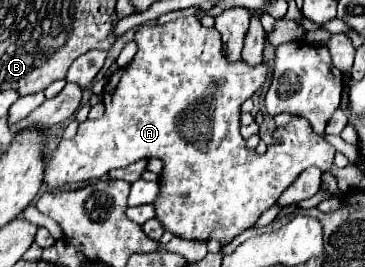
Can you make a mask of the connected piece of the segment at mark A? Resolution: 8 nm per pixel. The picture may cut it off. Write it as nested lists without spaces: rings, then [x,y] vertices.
[[[183,16],[183,18],[177,18],[173,22],[167,22],[167,24],[143,24],[137,34],[135,34],[135,42],[139,44],[139,52],[135,54],[133,62],[125,68],[119,68],[111,78],[109,82],[105,84],[105,90],[103,90],[103,104],[105,104],[105,114],[99,118],[99,120],[91,120],[91,122],[83,122],[75,134],[75,138],[71,140],[61,140],[57,150],[51,154],[51,156],[45,156],[43,162],[45,162],[45,176],[43,176],[43,184],[49,188],[49,190],[57,190],[57,188],[63,188],[67,184],[75,184],[75,182],[87,182],[87,180],[97,180],[101,176],[105,176],[109,170],[121,166],[121,164],[131,164],[135,160],[141,160],[141,158],[159,158],[163,162],[163,172],[159,174],[159,186],[161,186],[161,196],[157,196],[157,200],[153,202],[155,206],[155,218],[163,224],[163,228],[167,232],[173,232],[177,238],[183,238],[183,240],[199,240],[199,242],[207,242],[207,240],[217,240],[221,244],[221,248],[227,246],[233,238],[237,238],[241,232],[245,232],[249,226],[253,226],[257,222],[257,218],[267,210],[271,208],[279,196],[283,194],[285,188],[289,188],[289,184],[293,184],[293,180],[303,172],[307,170],[309,166],[319,166],[323,172],[327,172],[333,164],[333,156],[335,156],[335,148],[319,134],[315,134],[311,130],[311,124],[303,118],[303,116],[295,116],[287,126],[281,126],[281,128],[275,128],[273,132],[273,142],[269,144],[267,152],[263,156],[259,156],[257,152],[251,152],[245,144],[245,140],[241,138],[239,134],[239,114],[241,114],[241,104],[249,98],[249,86],[251,86],[251,80],[263,80],[267,78],[267,66],[265,64],[259,64],[257,68],[251,68],[247,66],[243,60],[241,62],[235,62],[235,64],[229,64],[227,58],[223,56],[223,46],[221,46],[221,36],[215,28],[205,28],[203,24],[197,22],[195,16]]]

